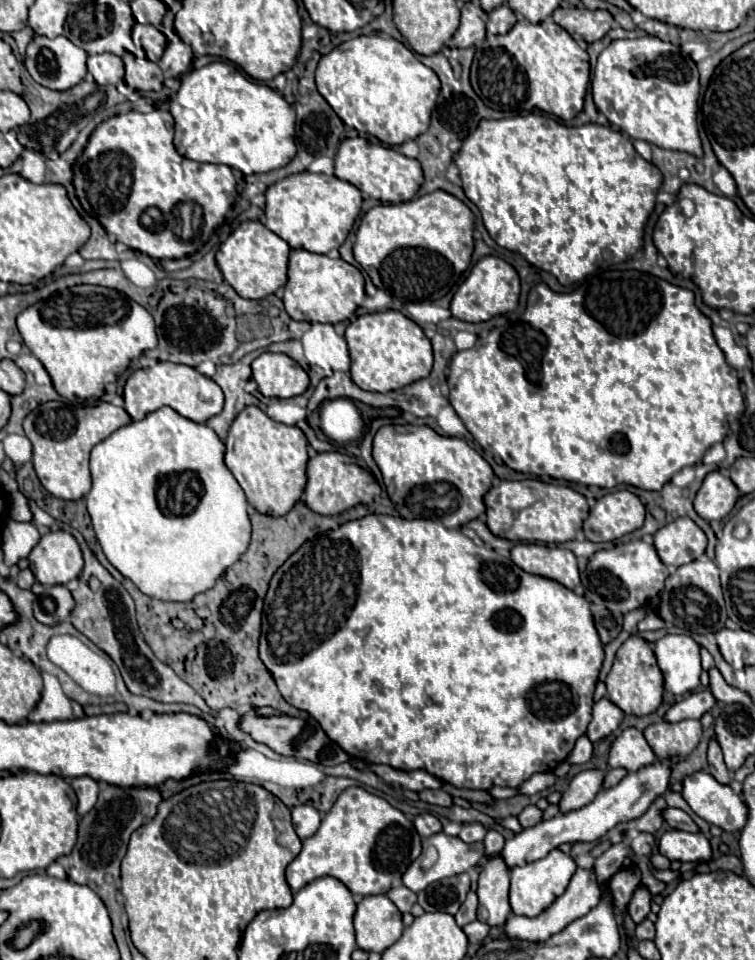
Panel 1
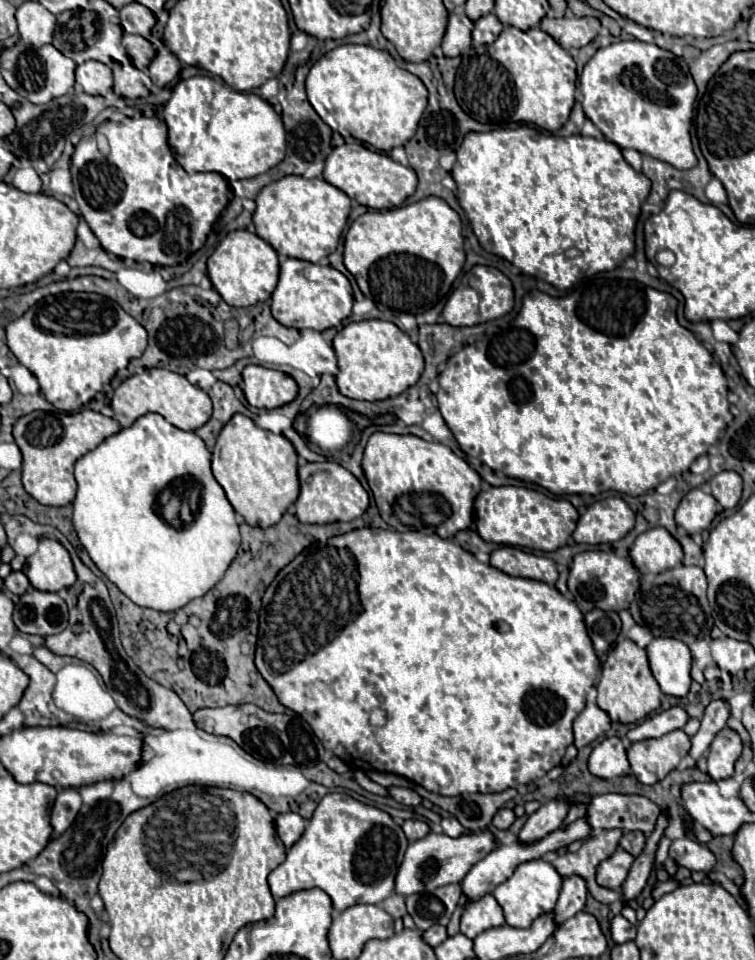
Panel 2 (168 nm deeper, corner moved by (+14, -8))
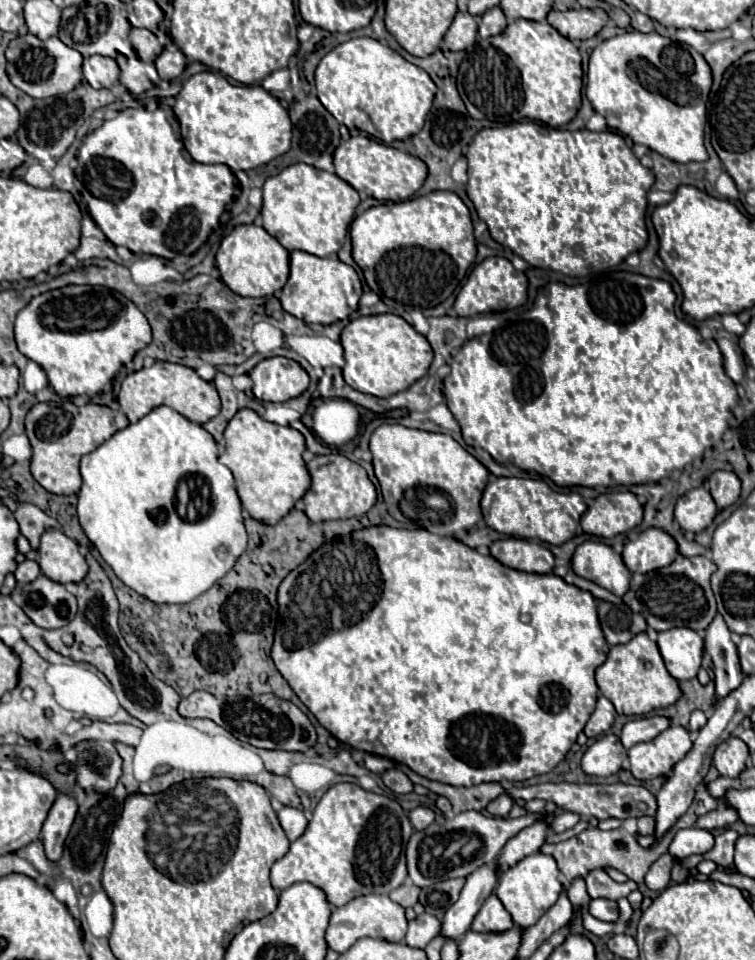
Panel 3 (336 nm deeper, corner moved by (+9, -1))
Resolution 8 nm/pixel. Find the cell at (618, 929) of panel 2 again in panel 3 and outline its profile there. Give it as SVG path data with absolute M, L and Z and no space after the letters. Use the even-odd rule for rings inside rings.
M594 898L594 900L590 900L588 910L598 920L604 920L604 922L616 922L618 920L618 906L612 900Z

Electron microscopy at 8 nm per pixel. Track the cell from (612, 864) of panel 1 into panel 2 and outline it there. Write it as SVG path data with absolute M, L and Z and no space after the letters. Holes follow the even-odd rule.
M569 875L563 881L563 889L559 893L559 901L555 905L555 919L557 923L567 921L575 913L579 913L585 907L587 901L587 881L581 875Z

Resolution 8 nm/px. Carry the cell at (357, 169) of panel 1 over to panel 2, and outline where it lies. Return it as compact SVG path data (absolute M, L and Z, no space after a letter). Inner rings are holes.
M341 145L331 151L325 159L323 179L333 187L341 189L349 199L371 209L393 209L399 207L417 187L417 175L411 167L391 161L385 153L367 149L365 145Z

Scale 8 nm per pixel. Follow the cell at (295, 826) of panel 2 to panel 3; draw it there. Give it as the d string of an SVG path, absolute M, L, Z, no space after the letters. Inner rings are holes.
M284 806L278 812L278 820L280 820L280 824L282 824L282 828L284 828L284 832L286 832L286 836L288 836L290 842L296 840L296 838L300 838L304 834L306 826L308 826L308 820L302 814L302 810L290 808L290 806Z

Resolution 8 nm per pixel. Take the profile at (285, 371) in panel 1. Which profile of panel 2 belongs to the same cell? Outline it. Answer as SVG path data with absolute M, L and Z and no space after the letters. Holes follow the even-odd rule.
M247 365L243 369L241 389L249 405L257 409L275 409L297 397L297 383L287 373L261 365Z

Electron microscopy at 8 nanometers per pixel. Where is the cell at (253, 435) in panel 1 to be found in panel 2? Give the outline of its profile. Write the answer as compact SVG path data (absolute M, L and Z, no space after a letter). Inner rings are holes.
M237 413L217 437L217 453L219 457L213 459L213 475L227 493L233 509L249 525L275 525L299 495L297 453L291 441L283 435L259 429L249 417Z

